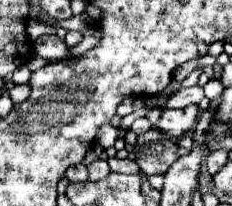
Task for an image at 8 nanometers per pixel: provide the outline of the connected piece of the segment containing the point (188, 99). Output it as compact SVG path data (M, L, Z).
M193 86L193 88L181 88L177 90L169 100L165 108L185 108L189 104L199 104L205 98L205 92L201 86Z

